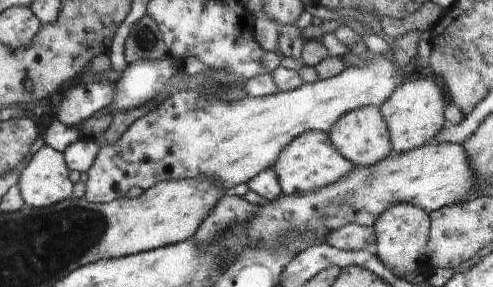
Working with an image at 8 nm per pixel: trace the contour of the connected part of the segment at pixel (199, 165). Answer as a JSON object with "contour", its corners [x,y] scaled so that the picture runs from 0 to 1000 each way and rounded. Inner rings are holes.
{"contour":[[[765,185],[755,213],[738,216],[730,233],[708,230],[682,265],[538,338],[501,331],[475,355],[442,355],[394,317],[363,314],[268,429],[237,491],[201,512],[189,575],[176,596],[170,690],[207,711],[254,686],[266,655],[296,662],[335,627],[371,620],[428,620],[452,666],[469,669],[479,645],[503,638],[527,596],[554,582],[570,523],[604,470],[627,453],[665,460],[698,394],[720,376],[746,366],[771,376],[813,293],[817,265],[809,230]]]}

